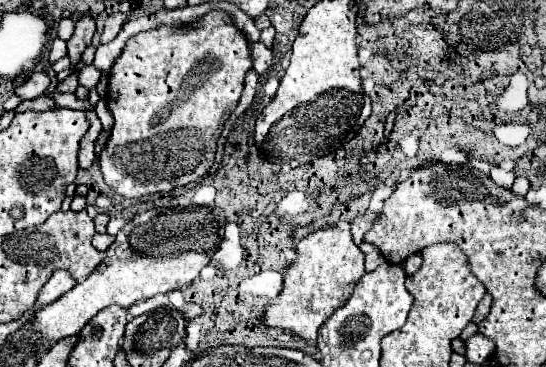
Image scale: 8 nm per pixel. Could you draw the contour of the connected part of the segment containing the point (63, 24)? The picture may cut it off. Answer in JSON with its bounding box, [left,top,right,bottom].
[57,18,75,40]

